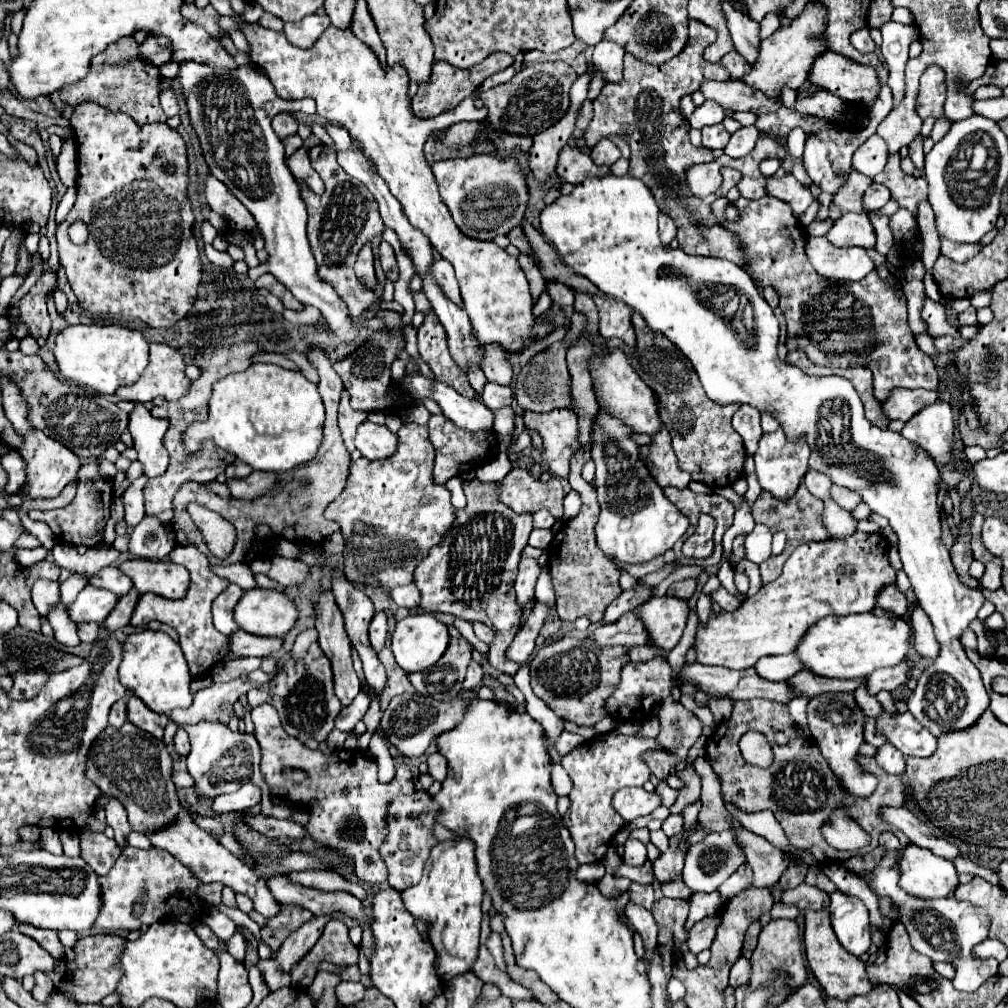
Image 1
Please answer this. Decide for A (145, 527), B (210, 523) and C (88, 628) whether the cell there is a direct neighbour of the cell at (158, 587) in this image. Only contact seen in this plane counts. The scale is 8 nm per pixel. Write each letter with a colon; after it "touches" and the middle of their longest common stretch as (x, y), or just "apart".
A: touches (151, 559)
B: apart
C: apart

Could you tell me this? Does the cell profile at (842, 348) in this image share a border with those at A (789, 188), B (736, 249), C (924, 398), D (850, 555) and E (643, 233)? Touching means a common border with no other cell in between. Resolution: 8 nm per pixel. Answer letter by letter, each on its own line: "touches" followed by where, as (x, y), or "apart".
A: touches (786, 203)
B: touches (743, 248)
C: touches (910, 389)
D: apart
E: touches (752, 280)

